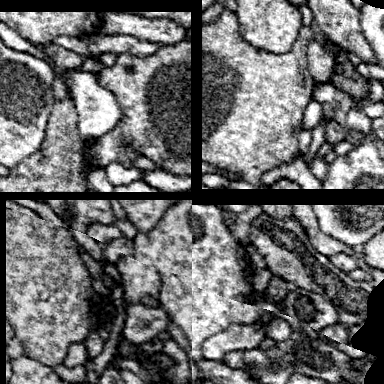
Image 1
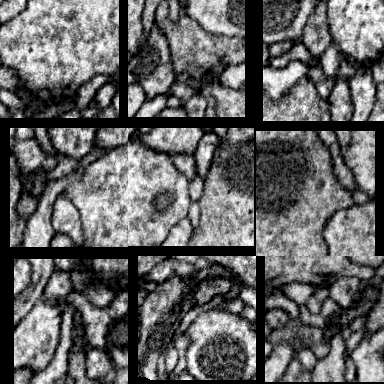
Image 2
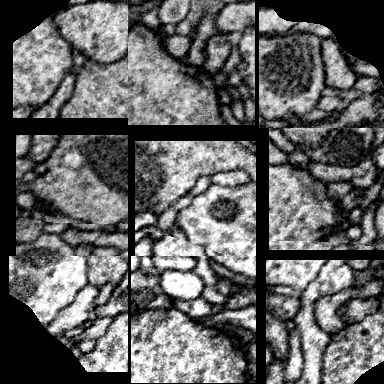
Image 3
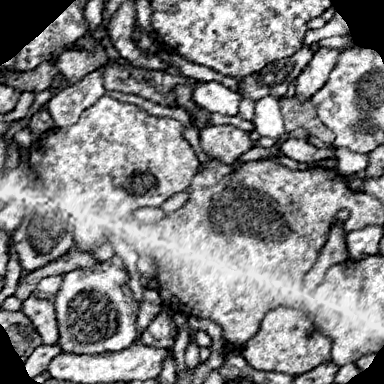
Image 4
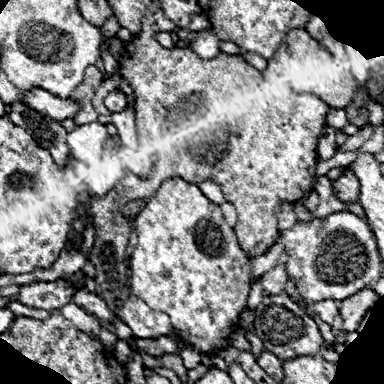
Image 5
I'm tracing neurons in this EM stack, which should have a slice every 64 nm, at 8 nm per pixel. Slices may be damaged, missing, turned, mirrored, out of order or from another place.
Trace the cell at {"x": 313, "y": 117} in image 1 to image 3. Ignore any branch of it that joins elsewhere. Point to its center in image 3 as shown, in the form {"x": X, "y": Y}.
{"x": 177, "y": 45}

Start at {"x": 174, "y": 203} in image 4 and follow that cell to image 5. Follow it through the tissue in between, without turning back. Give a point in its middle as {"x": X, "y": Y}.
{"x": 210, "y": 188}

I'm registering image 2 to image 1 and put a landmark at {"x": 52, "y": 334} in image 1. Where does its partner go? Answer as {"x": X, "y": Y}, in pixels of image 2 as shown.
{"x": 25, "y": 52}

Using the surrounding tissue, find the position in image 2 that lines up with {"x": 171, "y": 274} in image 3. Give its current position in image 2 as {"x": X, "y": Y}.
{"x": 145, "y": 97}

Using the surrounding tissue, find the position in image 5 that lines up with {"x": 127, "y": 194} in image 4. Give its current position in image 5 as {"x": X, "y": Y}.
{"x": 219, "y": 244}

